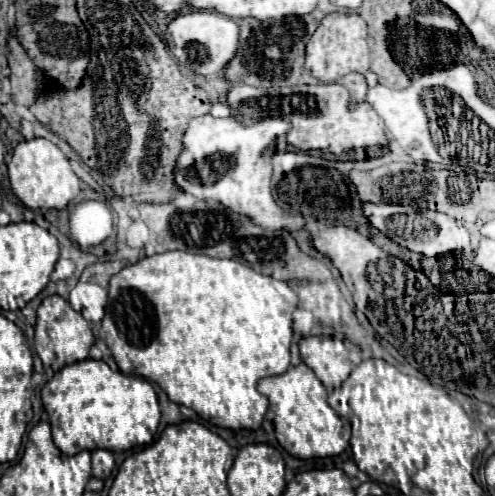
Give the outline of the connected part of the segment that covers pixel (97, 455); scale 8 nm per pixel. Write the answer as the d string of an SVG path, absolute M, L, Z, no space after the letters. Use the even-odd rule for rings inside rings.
M93 450L91 458L93 458L93 476L99 480L109 478L109 474L113 472L113 466L115 466L113 454L109 450Z

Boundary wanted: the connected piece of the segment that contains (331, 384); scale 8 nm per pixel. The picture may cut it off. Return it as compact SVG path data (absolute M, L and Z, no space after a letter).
M313 336L303 338L299 342L299 348L303 362L315 372L315 376L323 382L327 390L339 388L353 370L353 364L349 362L349 352L341 340Z

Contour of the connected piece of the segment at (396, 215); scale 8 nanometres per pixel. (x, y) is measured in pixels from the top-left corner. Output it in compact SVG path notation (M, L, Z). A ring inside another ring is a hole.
M363 202L363 214L375 226L379 232L383 232L387 238L397 242L399 246L423 254L423 256L439 256L449 254L453 250L463 248L469 242L467 230L459 226L459 222L447 214L421 210L417 206L401 206L401 204L371 204Z

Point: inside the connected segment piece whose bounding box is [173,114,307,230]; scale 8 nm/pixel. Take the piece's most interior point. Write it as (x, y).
(222, 160)

